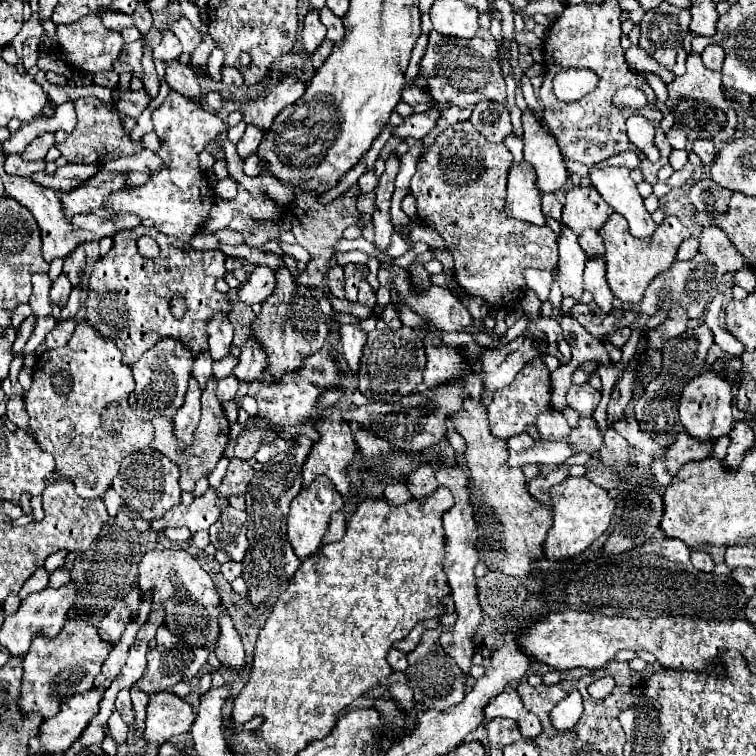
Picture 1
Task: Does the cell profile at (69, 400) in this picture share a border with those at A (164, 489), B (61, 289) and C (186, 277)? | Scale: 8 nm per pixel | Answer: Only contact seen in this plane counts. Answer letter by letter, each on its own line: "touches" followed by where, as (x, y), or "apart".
A: touches (123, 460)
B: apart
C: touches (109, 339)

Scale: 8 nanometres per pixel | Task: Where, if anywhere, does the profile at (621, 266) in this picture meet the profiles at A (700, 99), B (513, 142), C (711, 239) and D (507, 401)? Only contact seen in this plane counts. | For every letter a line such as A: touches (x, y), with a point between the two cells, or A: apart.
A: apart
B: apart
C: touches (653, 279)
D: apart

